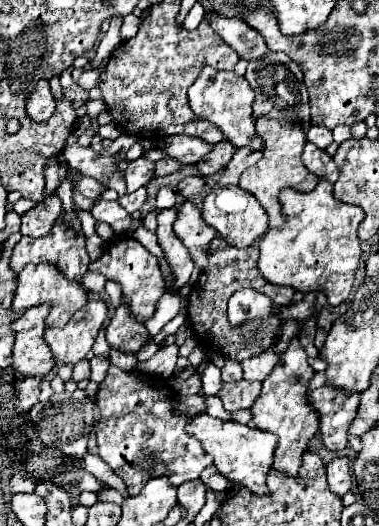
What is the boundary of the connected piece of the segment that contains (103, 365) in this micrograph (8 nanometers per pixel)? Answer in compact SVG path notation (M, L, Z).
M99 355L99 357L93 357L89 363L91 363L91 381L101 383L105 379L105 375L107 375L109 365L111 365L109 359L105 355Z

